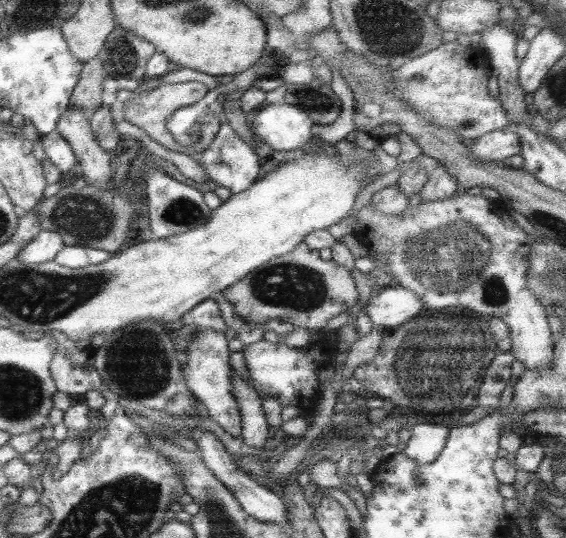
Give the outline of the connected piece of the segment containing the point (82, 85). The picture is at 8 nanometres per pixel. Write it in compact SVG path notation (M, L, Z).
M95 56L82 63L83 67L70 96L69 109L81 111L89 118L101 105L103 64Z

